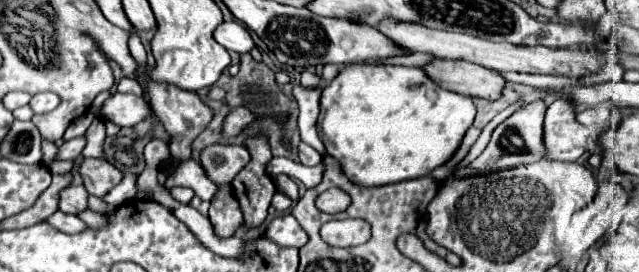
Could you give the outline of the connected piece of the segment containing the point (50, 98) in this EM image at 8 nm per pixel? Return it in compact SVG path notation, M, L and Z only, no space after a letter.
M40 92L40 94L34 94L32 100L30 100L30 106L32 106L34 114L50 112L50 110L54 110L58 104L60 104L60 98L58 98L54 92Z

